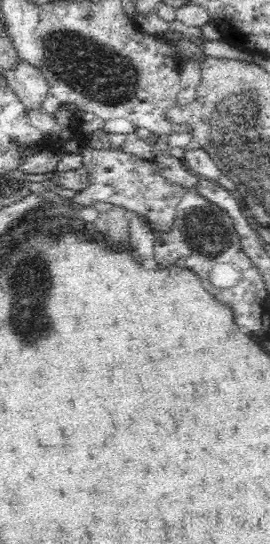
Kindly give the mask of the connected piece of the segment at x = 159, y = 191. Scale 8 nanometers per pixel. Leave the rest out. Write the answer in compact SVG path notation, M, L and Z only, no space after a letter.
M85 147L82 156L83 165L91 172L91 185L72 199L73 203L91 206L95 201L105 201L113 205L123 205L131 213L143 213L151 221L155 231L167 229L175 219L175 209L184 189L168 182L160 174L155 160L137 156L126 150L107 151L91 147Z

